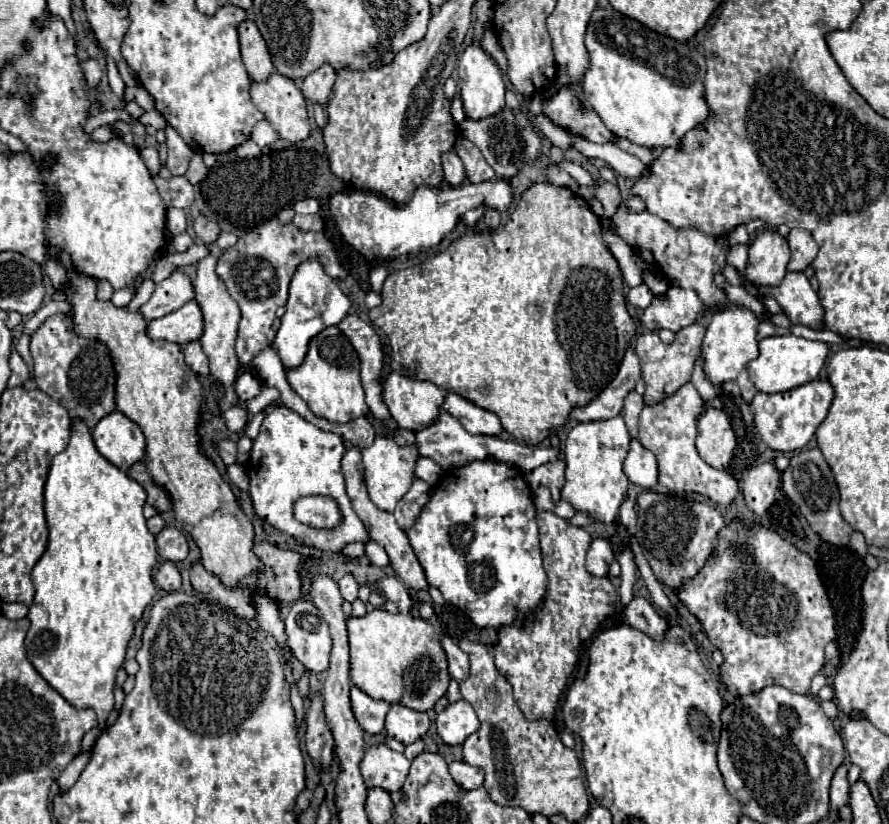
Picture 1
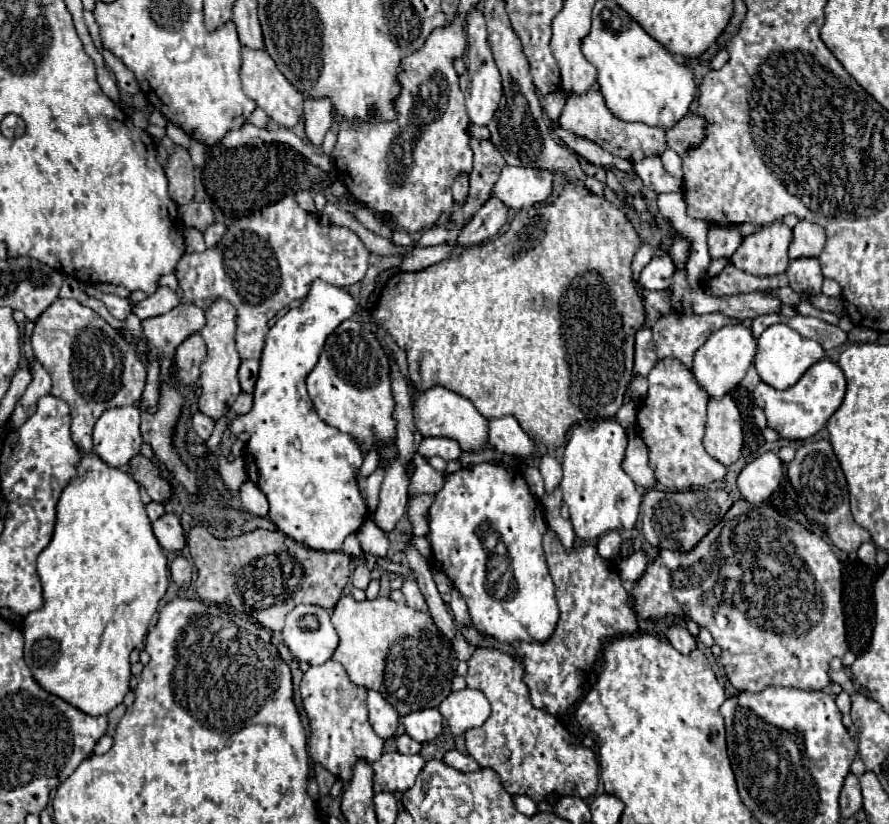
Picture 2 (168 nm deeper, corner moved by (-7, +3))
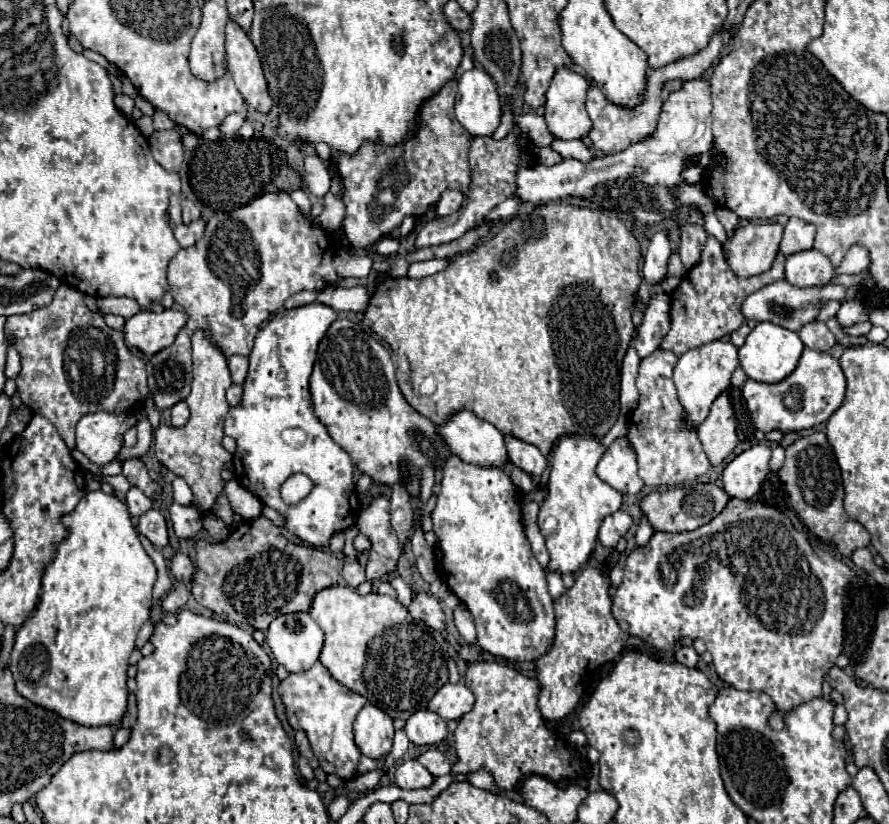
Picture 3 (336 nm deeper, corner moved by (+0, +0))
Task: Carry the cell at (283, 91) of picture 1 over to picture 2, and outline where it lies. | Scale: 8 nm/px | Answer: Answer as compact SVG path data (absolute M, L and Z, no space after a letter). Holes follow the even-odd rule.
M245 49L241 51L243 55L243 65L241 65L241 83L243 83L243 91L247 97L251 97L277 125L281 127L295 127L301 121L301 113L303 113L303 93L299 89L295 89L287 77L277 69L275 61L269 57L269 53L265 51L251 51Z

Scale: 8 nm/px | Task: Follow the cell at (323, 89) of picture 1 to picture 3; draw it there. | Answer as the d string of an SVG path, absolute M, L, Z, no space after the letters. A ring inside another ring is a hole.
M302 144L300 148L306 154L306 158L304 158L304 184L312 196L322 198L330 190L330 172L328 172L326 164L314 154L312 144Z

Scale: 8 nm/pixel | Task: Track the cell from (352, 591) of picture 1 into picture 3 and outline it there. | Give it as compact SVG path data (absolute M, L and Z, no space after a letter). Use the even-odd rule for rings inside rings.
M348 560L348 562L344 564L344 568L342 568L342 578L344 578L344 582L346 582L348 586L356 588L358 584L362 584L362 582L366 580L364 568L358 564L358 560Z

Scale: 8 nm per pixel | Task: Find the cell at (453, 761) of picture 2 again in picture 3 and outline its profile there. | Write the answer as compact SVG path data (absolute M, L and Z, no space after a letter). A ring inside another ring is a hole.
M430 748L430 750L426 750L424 754L420 754L420 756L418 756L418 762L420 762L422 766L426 766L426 768L430 770L430 774L434 774L434 776L450 774L450 768L452 768L450 760L448 760L442 752L438 752L436 748Z

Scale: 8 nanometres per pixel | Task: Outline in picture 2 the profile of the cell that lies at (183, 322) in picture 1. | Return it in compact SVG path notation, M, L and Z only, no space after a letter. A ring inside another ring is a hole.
M181 303L165 315L151 317L143 321L143 335L149 347L171 359L175 349L185 341L185 337L199 333L205 327L205 311L193 303Z

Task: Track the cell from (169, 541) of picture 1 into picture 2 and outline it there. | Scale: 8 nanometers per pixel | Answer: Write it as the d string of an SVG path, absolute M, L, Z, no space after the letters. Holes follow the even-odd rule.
M165 513L153 523L153 533L165 551L181 551L185 547L183 527L177 515Z

